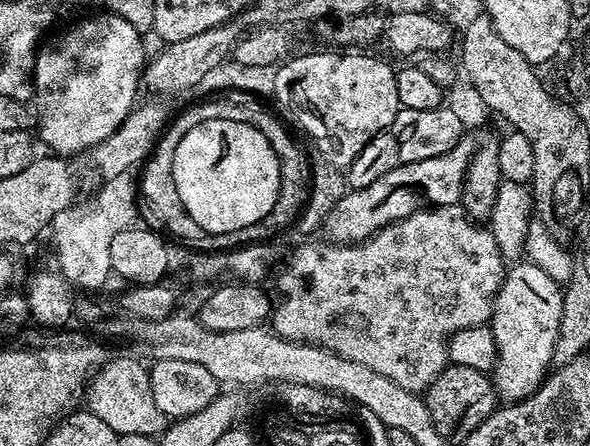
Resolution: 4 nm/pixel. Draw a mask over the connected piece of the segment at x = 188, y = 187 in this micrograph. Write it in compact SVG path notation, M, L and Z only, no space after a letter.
M209 120L191 129L173 158L175 173L175 189L179 189L179 198L187 213L195 217L202 232L211 235L226 235L235 229L243 229L243 225L255 225L255 221L263 221L267 213L271 213L271 205L275 205L279 193L279 161L275 149L266 137L250 124L239 121Z

